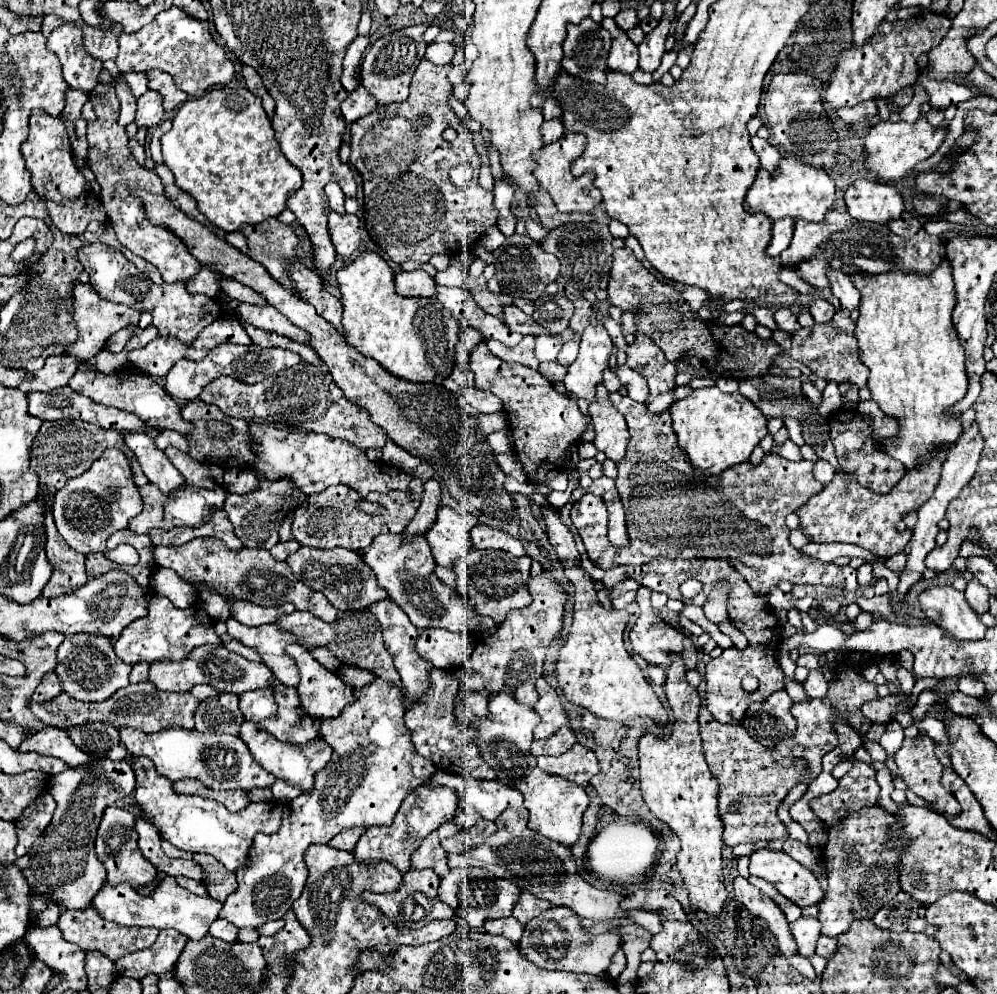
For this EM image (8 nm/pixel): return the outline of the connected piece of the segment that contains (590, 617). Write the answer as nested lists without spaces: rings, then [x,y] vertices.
[[[597,602],[589,606],[575,606],[573,626],[567,642],[559,648],[555,672],[561,690],[567,700],[591,710],[593,714],[625,724],[631,718],[651,718],[655,724],[667,724],[667,710],[647,684],[637,662],[623,644],[623,630],[627,624],[627,612],[609,612]]]

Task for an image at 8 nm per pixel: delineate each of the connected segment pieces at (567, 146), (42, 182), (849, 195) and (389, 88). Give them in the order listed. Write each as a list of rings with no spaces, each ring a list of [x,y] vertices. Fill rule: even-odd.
[[[565,132],[557,142],[543,146],[533,158],[535,158],[535,178],[539,180],[539,186],[551,194],[555,200],[559,212],[593,212],[601,204],[601,192],[593,186],[593,176],[573,176],[571,174],[571,162],[581,156],[585,148],[585,136]]]
[[[37,110],[31,114],[31,130],[27,140],[21,144],[21,154],[25,158],[25,166],[31,172],[33,190],[39,194],[39,198],[61,202],[65,198],[77,198],[85,190],[83,174],[73,164],[71,146],[67,140],[67,130],[59,118],[49,116],[43,110]]]
[[[859,178],[845,190],[847,212],[857,220],[887,224],[903,212],[903,196],[893,184],[883,184],[871,178]]]
[[[419,24],[419,26],[409,26],[409,28],[395,30],[391,34],[385,34],[365,54],[361,62],[361,84],[367,88],[367,92],[371,92],[371,96],[375,96],[379,106],[389,106],[393,102],[407,100],[409,80],[415,68],[419,66],[419,62],[423,60],[423,54],[427,48],[427,44],[421,38],[425,28],[427,24]]]

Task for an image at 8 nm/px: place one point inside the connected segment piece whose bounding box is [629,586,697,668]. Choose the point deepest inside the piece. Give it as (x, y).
(652, 638)

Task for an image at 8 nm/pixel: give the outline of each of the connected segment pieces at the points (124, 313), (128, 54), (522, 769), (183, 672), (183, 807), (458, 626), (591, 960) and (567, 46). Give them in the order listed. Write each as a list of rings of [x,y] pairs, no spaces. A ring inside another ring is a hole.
[[[75,282],[73,284],[73,324],[77,328],[77,340],[67,344],[67,348],[63,348],[63,354],[67,356],[75,356],[75,358],[81,358],[81,360],[87,360],[87,358],[93,358],[97,356],[103,346],[105,346],[105,340],[111,334],[115,334],[117,330],[125,328],[127,324],[137,324],[139,320],[139,310],[133,310],[133,308],[125,308],[123,304],[115,304],[115,302],[107,302],[103,300],[99,294],[95,294],[95,290],[89,286],[89,284],[81,284],[81,282]]]
[[[169,8],[161,12],[151,24],[143,26],[133,34],[119,36],[119,54],[115,64],[121,72],[147,72],[161,70],[173,76],[179,90],[199,98],[207,88],[215,84],[227,84],[235,76],[233,62],[227,58],[225,50],[215,44],[209,34],[209,24],[183,14],[179,8]]]
[[[493,694],[489,700],[489,716],[477,720],[465,704],[455,704],[455,716],[463,728],[475,726],[479,730],[477,744],[481,758],[497,772],[497,778],[503,784],[509,784],[523,792],[525,808],[529,810],[529,828],[541,836],[555,840],[571,848],[581,834],[581,816],[589,806],[589,796],[575,782],[563,780],[561,776],[547,774],[537,768],[537,760],[531,756],[529,746],[533,740],[533,728],[539,724],[537,712],[517,704],[509,694]]]
[[[199,646],[181,662],[155,662],[149,670],[149,680],[167,692],[189,692],[195,684],[209,684],[219,692],[243,694],[249,690],[261,690],[273,686],[273,672],[261,662],[251,662],[235,652],[229,652],[225,646]]]
[[[131,756],[131,768],[137,778],[135,786],[135,800],[141,808],[151,816],[151,822],[159,828],[161,836],[165,836],[173,846],[187,852],[203,852],[217,858],[227,870],[237,870],[239,866],[247,864],[247,852],[251,852],[253,834],[257,832],[277,832],[281,826],[283,808],[279,802],[257,802],[249,804],[243,812],[227,812],[215,800],[201,798],[201,796],[181,796],[173,790],[171,780],[159,776],[155,766],[143,756]]]
[[[379,534],[363,554],[363,560],[375,572],[379,586],[389,592],[389,596],[399,604],[399,608],[403,608],[403,612],[407,612],[411,624],[417,628],[443,628],[463,634],[467,628],[497,626],[491,618],[477,616],[465,596],[453,592],[433,574],[435,560],[425,536],[421,534],[415,538],[403,538],[401,534]]]
[[[549,908],[543,916],[525,924],[523,938],[519,942],[519,950],[527,960],[539,964],[539,968],[549,970],[569,970],[569,972],[585,972],[585,974],[603,974],[613,958],[613,954],[621,948],[621,936],[617,930],[607,930],[603,934],[591,934],[581,926],[581,920],[571,908]]]
[[[591,18],[583,20],[581,24],[567,24],[567,38],[563,42],[563,70],[567,70],[573,76],[579,76],[589,82],[605,84],[605,70],[607,70],[607,52],[611,48],[611,36],[609,32],[593,22]]]

